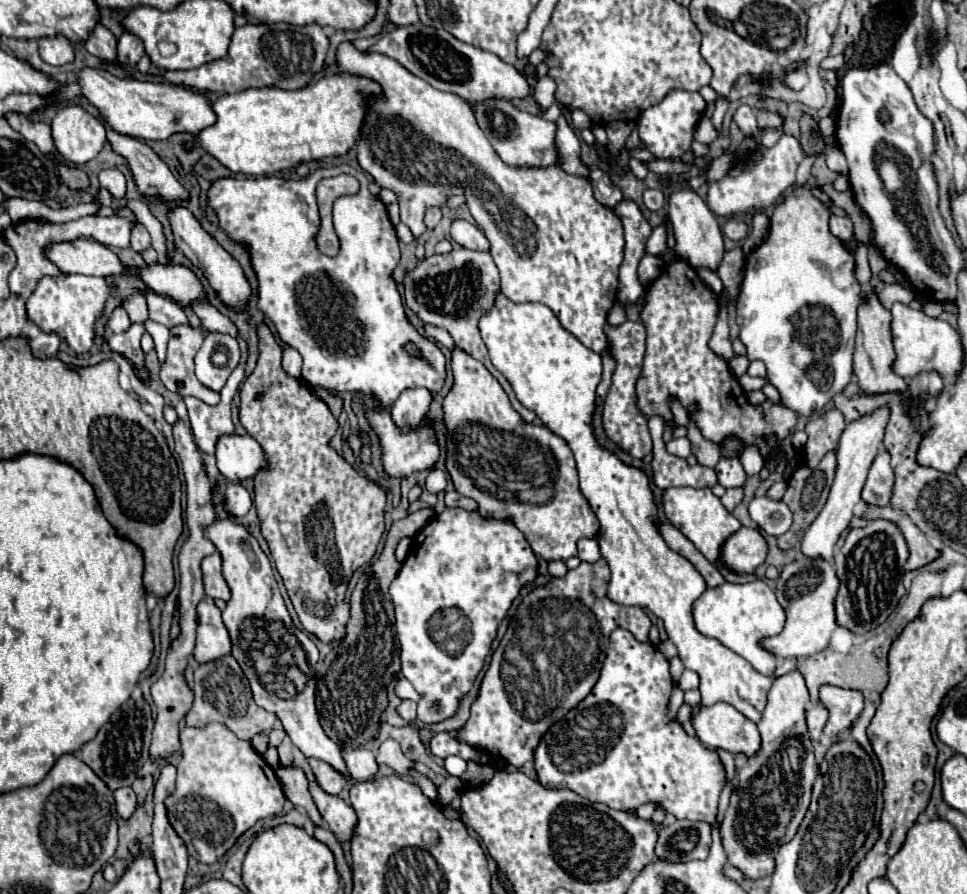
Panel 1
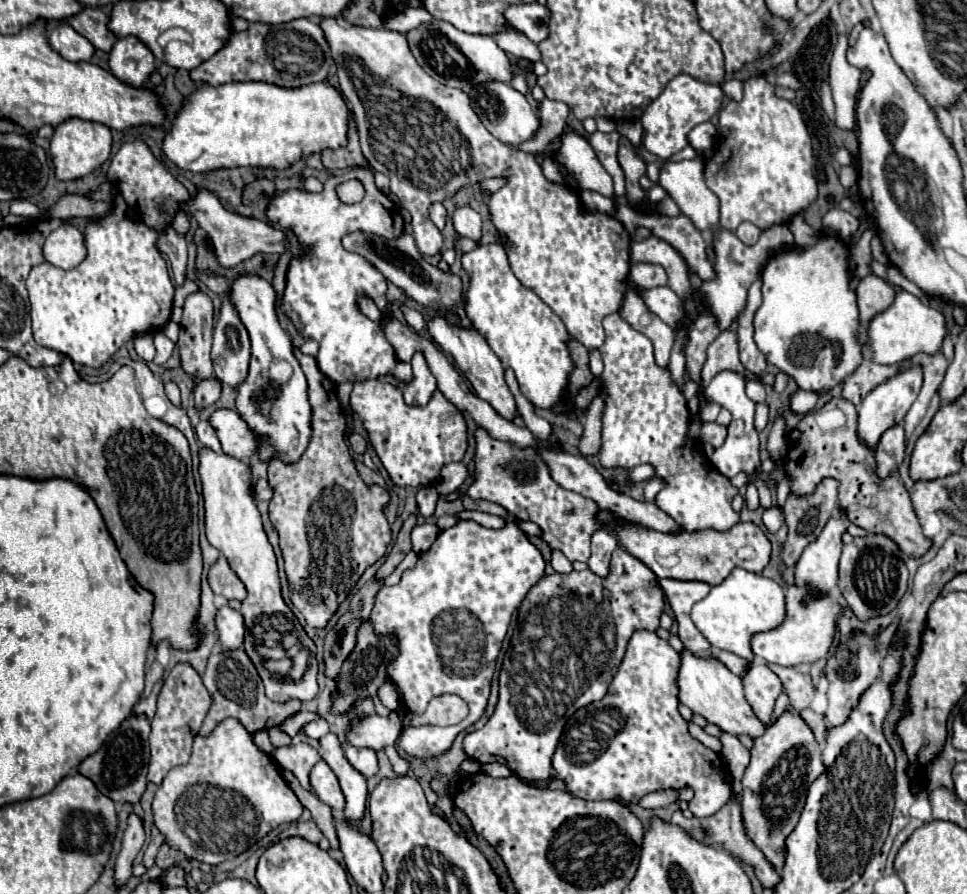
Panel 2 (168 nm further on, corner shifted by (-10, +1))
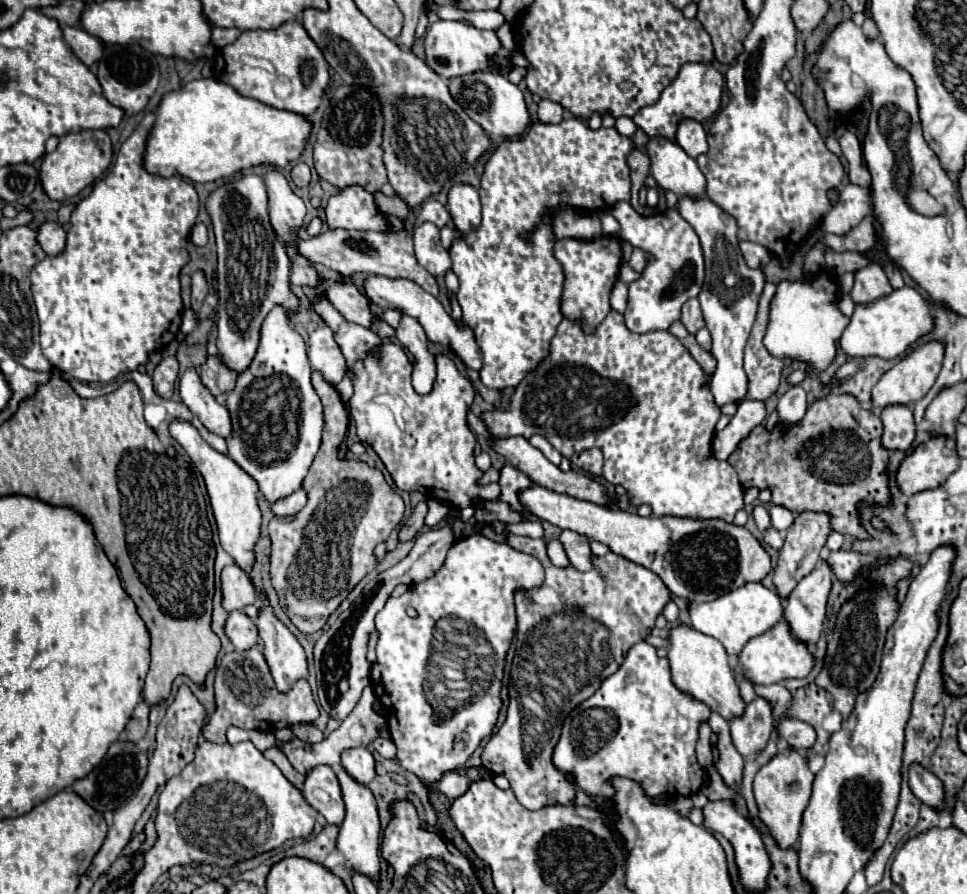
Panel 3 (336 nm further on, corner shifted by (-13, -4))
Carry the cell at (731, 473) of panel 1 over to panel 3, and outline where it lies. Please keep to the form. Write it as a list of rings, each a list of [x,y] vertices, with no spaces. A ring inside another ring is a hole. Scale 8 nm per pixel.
[[[763,504],[755,506],[755,510],[753,510],[753,518],[755,518],[755,522],[757,522],[757,526],[759,526],[759,530],[761,530],[761,532],[763,532],[763,530],[767,530],[767,526],[771,526],[769,512],[767,512],[767,508],[765,508]]]

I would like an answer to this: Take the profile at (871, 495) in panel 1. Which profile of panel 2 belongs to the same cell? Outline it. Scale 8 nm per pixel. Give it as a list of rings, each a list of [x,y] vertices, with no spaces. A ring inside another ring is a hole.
[[[896,423],[882,433],[876,445],[876,463],[878,463],[876,471],[880,477],[896,473],[898,465],[904,461],[904,447],[906,447],[906,437],[902,423]]]

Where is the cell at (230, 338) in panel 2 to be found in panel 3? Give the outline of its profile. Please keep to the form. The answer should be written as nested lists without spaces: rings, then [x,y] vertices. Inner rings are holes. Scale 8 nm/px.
[[[245,174],[239,180],[223,184],[209,196],[207,210],[213,220],[219,256],[219,358],[229,370],[241,374],[255,356],[259,344],[259,328],[271,306],[281,304],[285,310],[295,310],[299,300],[289,288],[289,256],[269,222],[267,190],[259,176]]]

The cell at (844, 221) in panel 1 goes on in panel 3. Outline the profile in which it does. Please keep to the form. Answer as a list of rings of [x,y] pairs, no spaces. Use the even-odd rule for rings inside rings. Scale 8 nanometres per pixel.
[[[847,184],[839,194],[839,202],[823,216],[821,228],[823,232],[845,236],[871,212],[871,190],[857,184]]]

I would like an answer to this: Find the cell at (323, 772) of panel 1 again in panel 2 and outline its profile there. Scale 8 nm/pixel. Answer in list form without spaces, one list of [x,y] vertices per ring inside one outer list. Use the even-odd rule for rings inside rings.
[[[318,761],[312,767],[312,771],[310,771],[310,785],[312,785],[312,791],[318,795],[318,799],[322,799],[326,805],[330,805],[334,813],[344,809],[342,789],[338,785],[336,775],[326,765],[326,761]]]

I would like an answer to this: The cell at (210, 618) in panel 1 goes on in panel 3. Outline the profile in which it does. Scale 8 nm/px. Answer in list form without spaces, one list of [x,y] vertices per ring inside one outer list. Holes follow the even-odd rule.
[[[231,612],[225,622],[225,634],[237,652],[249,650],[257,644],[257,628],[243,612]]]

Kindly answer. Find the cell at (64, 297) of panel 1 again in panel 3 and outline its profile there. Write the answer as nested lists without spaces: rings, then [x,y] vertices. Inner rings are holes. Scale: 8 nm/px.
[[[149,110],[145,114],[145,118],[141,120],[141,124],[135,128],[135,132],[123,142],[115,164],[111,168],[111,172],[93,186],[91,194],[85,196],[73,210],[71,214],[71,230],[67,232],[67,248],[63,254],[59,256],[47,256],[43,262],[39,262],[33,270],[31,270],[31,292],[33,292],[33,300],[37,306],[37,316],[39,316],[39,324],[41,324],[41,350],[45,354],[45,358],[59,368],[61,372],[65,372],[71,378],[77,378],[81,382],[109,382],[113,380],[119,372],[123,370],[135,370],[137,366],[147,362],[147,354],[151,350],[163,350],[169,346],[169,342],[175,340],[179,326],[181,326],[181,314],[183,314],[183,302],[179,296],[179,272],[181,268],[189,262],[189,254],[187,254],[187,234],[193,228],[197,214],[199,214],[199,198],[195,188],[181,180],[181,178],[163,178],[159,174],[149,174],[143,166],[143,154],[145,154],[145,142],[147,136],[151,132],[151,126],[155,124],[155,110]]]

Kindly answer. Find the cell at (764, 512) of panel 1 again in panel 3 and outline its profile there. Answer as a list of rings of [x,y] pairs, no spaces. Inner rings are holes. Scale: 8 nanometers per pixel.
[[[771,526],[771,528],[765,530],[765,542],[767,542],[769,546],[773,546],[773,548],[779,550],[779,548],[783,546],[783,536],[781,536],[779,530],[775,530],[775,528]]]

